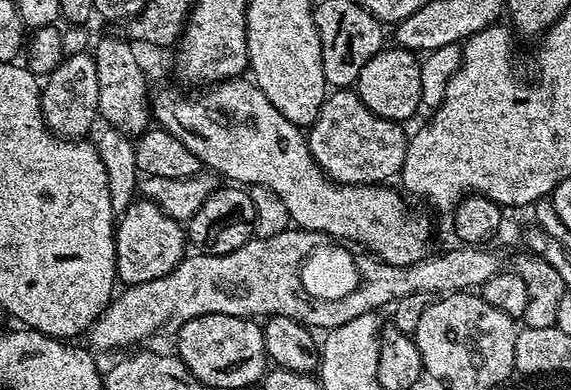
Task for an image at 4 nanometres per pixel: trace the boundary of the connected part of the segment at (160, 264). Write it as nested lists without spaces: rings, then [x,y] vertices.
[[[138,198],[115,223],[117,236],[117,277],[122,284],[155,281],[174,271],[186,258],[187,231],[178,220],[151,200]]]

